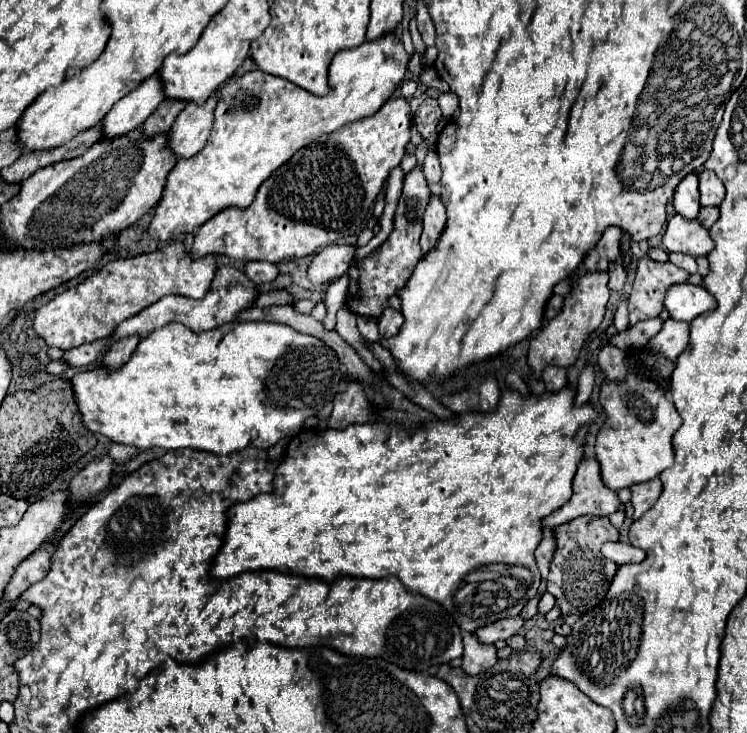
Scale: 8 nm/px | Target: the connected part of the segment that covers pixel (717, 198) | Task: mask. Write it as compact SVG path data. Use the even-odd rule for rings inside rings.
M700 171L700 203L702 205L720 205L724 199L724 185L714 171Z

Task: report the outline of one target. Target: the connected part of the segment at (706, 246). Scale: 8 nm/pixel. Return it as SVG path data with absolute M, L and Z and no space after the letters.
M678 213L668 221L662 243L668 251L688 253L692 257L708 255L714 247L708 229L704 229L696 219L684 219Z

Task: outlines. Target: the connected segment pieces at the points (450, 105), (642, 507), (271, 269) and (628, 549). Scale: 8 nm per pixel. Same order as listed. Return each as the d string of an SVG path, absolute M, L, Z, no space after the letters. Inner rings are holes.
M452 91L442 93L442 95L438 97L438 103L440 103L442 115L444 115L444 117L448 117L448 119L452 119L454 111L458 109L458 95L456 95L456 93L452 93Z
M658 477L644 481L644 483L636 483L630 487L632 491L632 507L634 507L634 519L642 517L654 503L656 499L662 495L662 483Z
M248 261L244 265L244 273L252 283L268 283L278 277L278 269L272 263L260 263L260 261Z
M604 543L604 547L600 549L602 557L618 563L618 565L624 565L624 563L640 563L646 553L638 547L632 547L628 543Z

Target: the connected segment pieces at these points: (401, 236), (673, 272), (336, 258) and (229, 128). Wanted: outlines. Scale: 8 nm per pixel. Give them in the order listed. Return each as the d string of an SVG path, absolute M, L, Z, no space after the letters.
M416 165L404 177L404 189L398 201L398 209L394 215L394 229L390 237L376 251L372 251L366 259L360 259L350 267L350 289L348 289L346 307L352 313L366 315L366 317L378 317L382 309L386 307L388 297L392 297L400 287L406 285L408 277L412 275L412 269L422 259L420 233L422 233L422 215L428 205L428 197L430 197L428 183L424 179L420 165Z
M648 255L642 257L638 263L632 293L628 297L630 325L646 317L658 317L658 313L664 309L666 289L670 285L684 283L686 279L688 279L688 273L678 269L670 261L658 263L658 261L652 261Z
M328 245L320 253L314 255L308 265L308 279L314 285L322 285L334 281L346 273L352 263L356 247L352 245Z
M386 35L376 41L366 41L360 47L338 51L334 55L334 65L330 67L330 91L324 97L304 93L302 87L290 83L288 79L268 75L260 69L248 71L236 79L228 79L228 83L224 83L216 91L218 103L214 109L214 125L204 149L190 159L178 159L176 167L170 171L164 195L148 225L148 235L158 241L170 241L180 233L198 231L204 221L208 221L226 207L248 207L254 201L256 191L264 183L264 179L268 179L300 147L312 143L320 133L338 131L344 125L358 121L360 117L364 119L376 113L376 109L380 109L390 99L394 89L404 81L408 61L410 57L406 55L396 35Z

